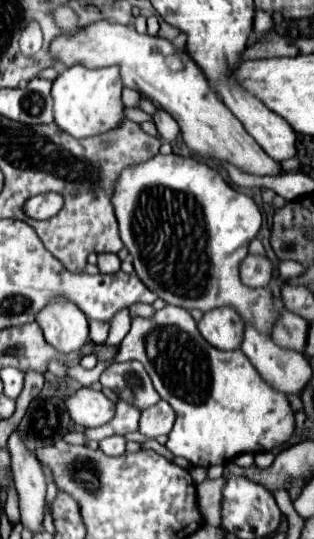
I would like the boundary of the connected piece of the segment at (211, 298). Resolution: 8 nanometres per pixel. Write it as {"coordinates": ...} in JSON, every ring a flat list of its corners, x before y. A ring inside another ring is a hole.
{"coordinates":[[172,153,156,155,148,163,124,171,112,205,136,275,160,299,188,311,230,305,240,311,242,319,248,315,248,303,252,303,252,319,260,327,272,329,270,289,244,287,238,275,238,265,248,255,248,245,262,223,252,197,234,191,204,161]]}

